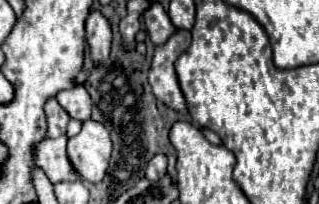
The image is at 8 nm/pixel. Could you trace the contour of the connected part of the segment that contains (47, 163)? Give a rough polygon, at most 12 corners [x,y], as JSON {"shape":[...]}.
{"shape":[[44,137],[34,163],[52,183],[76,181],[66,155],[68,137]]}

